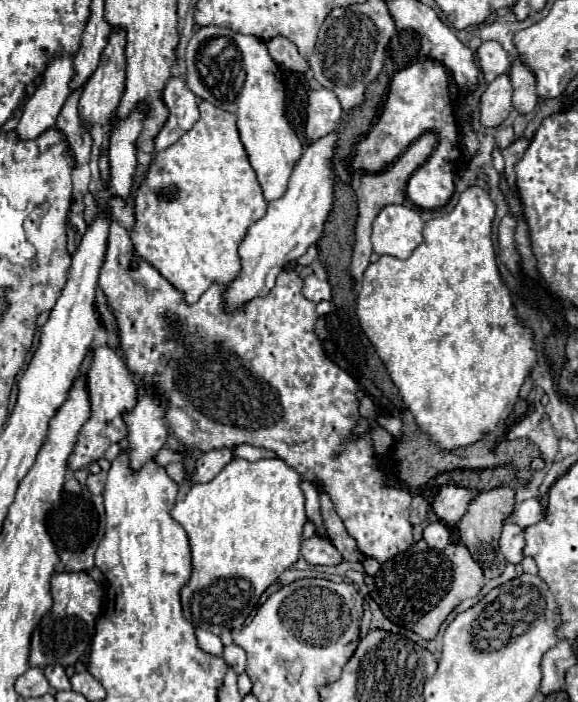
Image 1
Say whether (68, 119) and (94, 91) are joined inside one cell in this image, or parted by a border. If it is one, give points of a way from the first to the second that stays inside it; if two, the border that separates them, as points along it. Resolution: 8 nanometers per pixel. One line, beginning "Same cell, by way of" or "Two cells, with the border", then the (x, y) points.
Two cells, with the border (83, 87), (83, 93), (81, 94), (78, 105), (79, 116), (81, 116), (81, 118), (85, 121), (85, 124), (87, 124), (87, 126), (90, 127)

